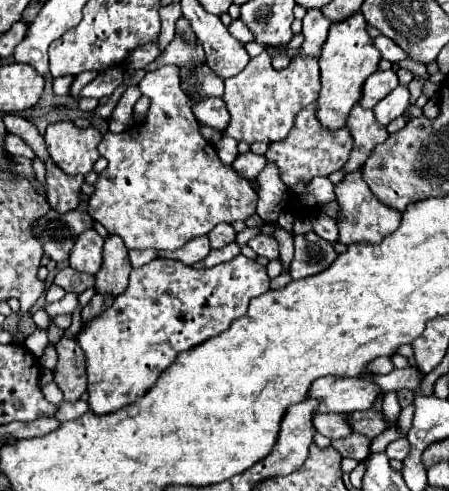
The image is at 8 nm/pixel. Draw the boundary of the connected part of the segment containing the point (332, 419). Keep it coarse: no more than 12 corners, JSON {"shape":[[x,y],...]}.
{"shape":[[315,414],[313,426],[327,438],[353,430],[345,414]]}

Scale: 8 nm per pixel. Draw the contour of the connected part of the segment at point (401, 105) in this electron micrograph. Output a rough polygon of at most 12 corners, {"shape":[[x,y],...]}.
{"shape":[[397,86],[375,108],[377,122],[385,128],[403,114],[409,90]]}

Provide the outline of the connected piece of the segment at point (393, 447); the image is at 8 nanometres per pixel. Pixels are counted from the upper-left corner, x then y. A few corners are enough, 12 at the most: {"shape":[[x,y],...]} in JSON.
{"shape":[[399,438],[387,446],[387,456],[405,460],[411,452],[407,438]]}

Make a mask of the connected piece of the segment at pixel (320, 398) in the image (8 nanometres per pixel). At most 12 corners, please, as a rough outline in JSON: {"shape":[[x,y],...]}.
{"shape":[[325,376],[311,384],[317,412],[367,410],[371,380]]}

